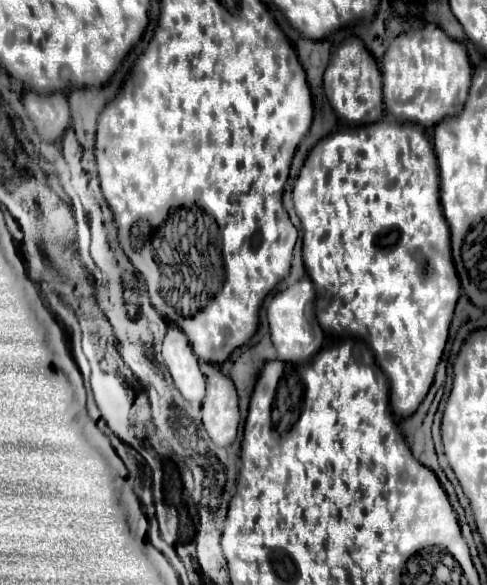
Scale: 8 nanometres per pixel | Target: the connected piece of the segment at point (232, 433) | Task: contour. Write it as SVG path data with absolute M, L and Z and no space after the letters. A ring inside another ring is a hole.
M200 363L206 377L206 397L202 403L202 423L212 443L228 447L236 439L240 411L234 383L220 373L216 365Z

